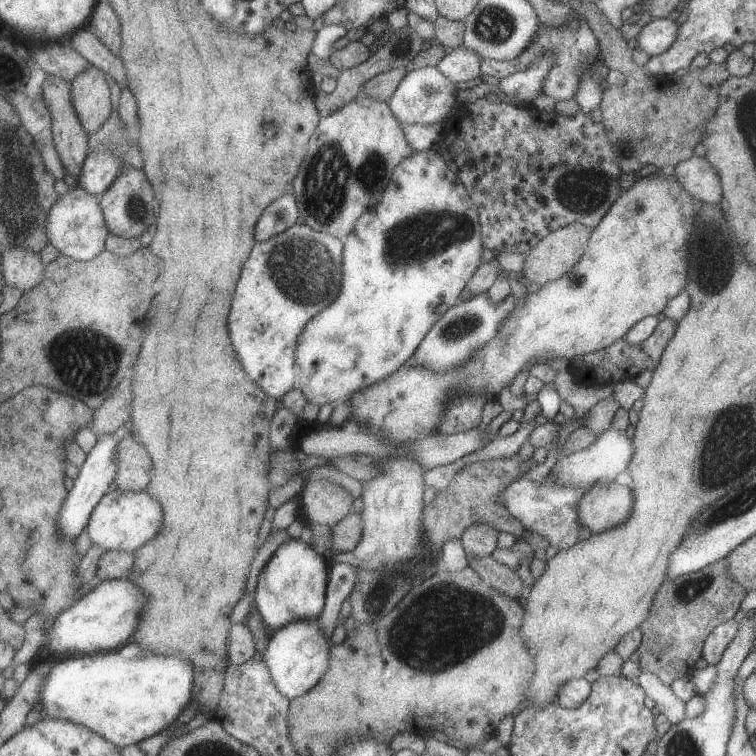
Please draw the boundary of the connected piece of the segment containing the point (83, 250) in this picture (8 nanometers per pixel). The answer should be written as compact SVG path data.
M78 186L67 191L53 206L47 218L47 234L51 245L62 255L87 262L95 260L99 254L106 251L110 230L106 224L103 208L95 195Z

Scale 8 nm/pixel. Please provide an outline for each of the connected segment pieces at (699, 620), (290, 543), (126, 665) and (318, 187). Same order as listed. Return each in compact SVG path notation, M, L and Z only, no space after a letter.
M724 558L713 562L701 570L691 573L690 575L677 576L671 581L662 583L653 601L650 603L649 618L639 624L639 631L642 638L638 647L639 652L639 669L642 673L653 674L661 680L667 687L677 678L692 678L694 664L702 657L702 645L705 638L711 633L711 630L723 624L727 620L732 620L739 610L741 601L746 596L743 586L733 582L733 578L727 574L727 562Z
M304 534L299 539L289 539L282 543L264 566L258 578L254 606L261 612L267 628L274 630L274 632L287 626L289 622L297 622L297 620L321 621L321 616L326 608L329 582L329 566L327 566L326 558L309 544L306 534Z
M116 650L74 656L53 666L41 688L39 702L43 706L42 714L57 720L83 724L123 749L139 744L171 726L191 704L193 696L195 696L195 668L189 658L140 652L136 657L127 659Z
M362 94L350 104L345 104L343 108L333 112L331 116L323 117L309 142L307 159L294 181L293 193L299 202L302 222L341 241L347 240L355 230L357 220L383 200L383 192L389 188L395 168L415 152L407 141L402 123L395 117L389 104L383 100L375 100Z

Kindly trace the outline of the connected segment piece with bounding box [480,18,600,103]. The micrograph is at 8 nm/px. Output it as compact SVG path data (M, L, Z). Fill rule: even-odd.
M569 18L561 26L539 24L533 40L529 40L529 46L512 60L503 62L481 59L480 75L489 75L501 80L501 78L505 78L509 73L519 72L519 70L527 68L535 58L539 58L539 56L544 56L545 54L551 54L553 56L553 66L551 66L551 70L549 70L547 76L543 78L541 94L553 99L556 103L561 100L574 99L577 86L579 86L581 72L595 60L593 56L599 54L599 52L599 42L593 36L585 20L581 18Z

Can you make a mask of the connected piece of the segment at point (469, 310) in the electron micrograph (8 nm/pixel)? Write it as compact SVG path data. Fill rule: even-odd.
M483 292L483 294L477 294L475 298L471 298L467 302L460 302L458 305L453 306L435 322L435 326L427 334L427 338L423 340L423 343L411 359L411 366L423 366L423 368L435 370L435 372L449 372L449 370L459 368L485 342L489 342L497 334L501 322L513 310L514 302L515 300L511 296L507 296L503 302L491 304L489 296Z

